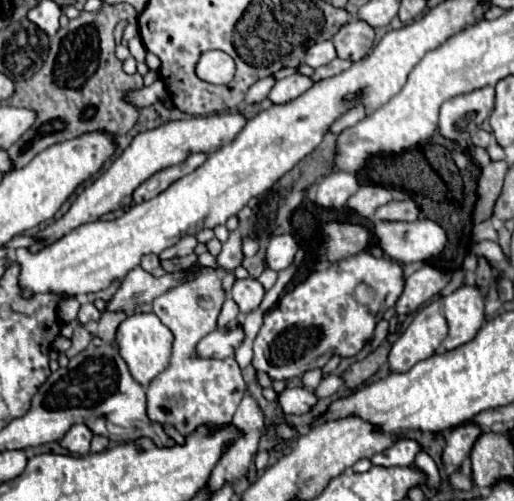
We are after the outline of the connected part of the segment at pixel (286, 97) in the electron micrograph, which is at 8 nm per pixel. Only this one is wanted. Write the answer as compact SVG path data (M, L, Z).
M301 74L287 76L287 78L279 80L279 82L275 82L275 86L269 92L269 100L273 104L285 104L285 102L291 102L291 100L299 98L311 86L313 86L313 82L307 76L301 76Z

